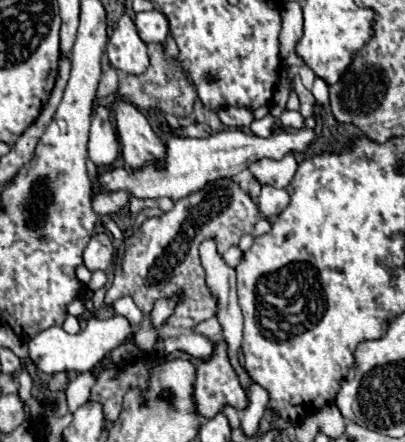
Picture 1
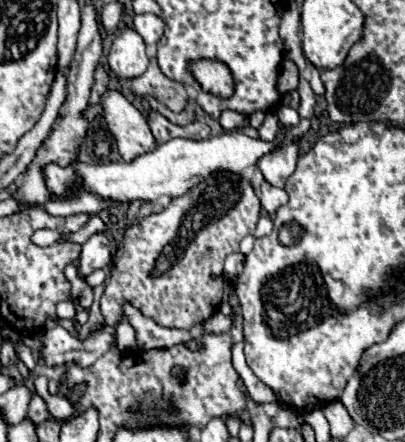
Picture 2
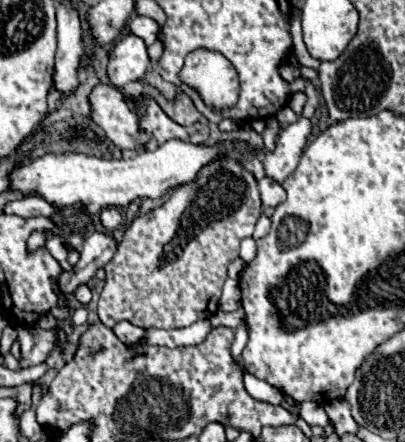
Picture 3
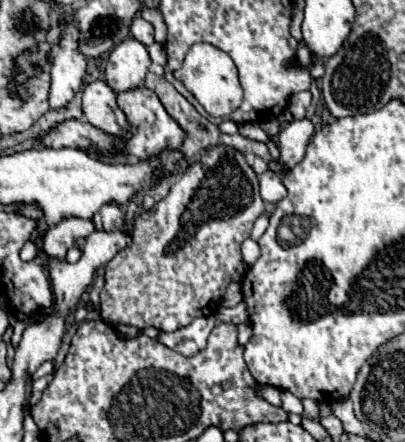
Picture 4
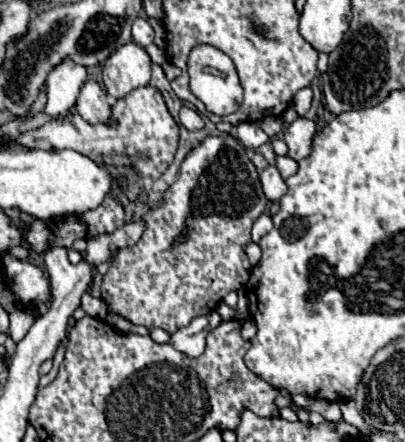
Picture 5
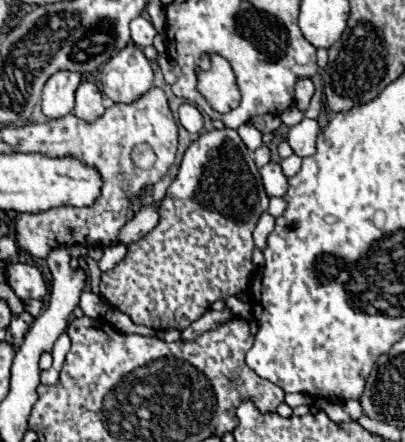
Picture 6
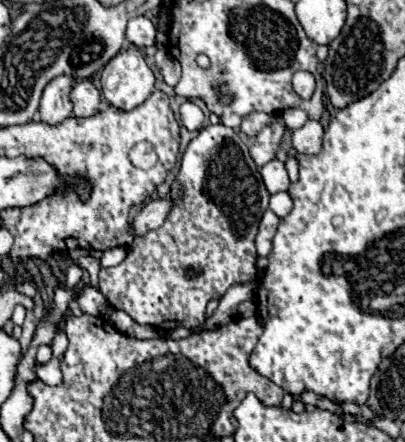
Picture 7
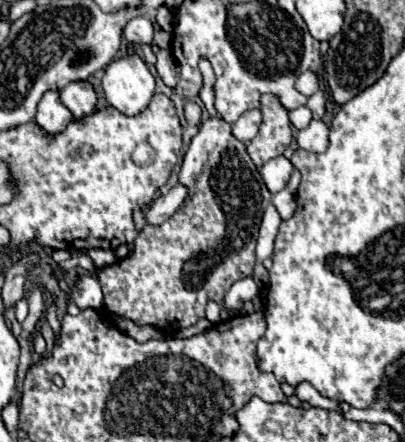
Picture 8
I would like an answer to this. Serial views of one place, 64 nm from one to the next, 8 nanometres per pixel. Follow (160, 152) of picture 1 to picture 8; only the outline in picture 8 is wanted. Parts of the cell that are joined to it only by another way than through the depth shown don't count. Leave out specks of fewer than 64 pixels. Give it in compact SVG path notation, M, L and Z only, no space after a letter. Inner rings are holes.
M76 82L60 88L60 102L74 114L76 120L90 116L96 110L96 94L88 82Z

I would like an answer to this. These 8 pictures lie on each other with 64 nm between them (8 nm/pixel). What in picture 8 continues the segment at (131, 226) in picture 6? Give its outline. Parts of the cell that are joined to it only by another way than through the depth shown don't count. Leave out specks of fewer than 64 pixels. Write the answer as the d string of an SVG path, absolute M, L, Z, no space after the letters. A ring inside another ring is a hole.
M176 184L174 188L170 188L168 194L162 194L160 198L156 198L152 206L146 210L148 224L162 224L164 220L168 220L182 206L186 194L188 194L188 188L182 184Z

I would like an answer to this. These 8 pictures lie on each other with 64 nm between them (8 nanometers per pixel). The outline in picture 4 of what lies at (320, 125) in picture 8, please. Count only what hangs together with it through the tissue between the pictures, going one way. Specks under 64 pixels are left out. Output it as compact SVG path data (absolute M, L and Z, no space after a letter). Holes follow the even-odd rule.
M308 118L288 122L278 136L280 162L270 162L270 168L276 172L280 172L280 164L294 168L304 158L306 146L308 146L312 134L314 134L314 126Z

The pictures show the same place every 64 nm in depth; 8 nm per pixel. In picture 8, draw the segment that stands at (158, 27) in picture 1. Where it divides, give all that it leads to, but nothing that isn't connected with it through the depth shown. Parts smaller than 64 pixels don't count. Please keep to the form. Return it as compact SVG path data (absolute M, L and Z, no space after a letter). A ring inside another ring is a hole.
M136 16L124 26L124 38L128 42L138 42L138 44L152 44L154 36L154 26L148 18Z

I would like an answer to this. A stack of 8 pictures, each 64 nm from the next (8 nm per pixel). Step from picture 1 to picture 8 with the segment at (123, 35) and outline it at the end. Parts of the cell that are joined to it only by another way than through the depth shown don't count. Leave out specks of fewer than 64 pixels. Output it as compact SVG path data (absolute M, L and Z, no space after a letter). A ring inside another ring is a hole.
M134 52L108 64L102 86L106 100L126 116L140 114L154 96L154 76Z

